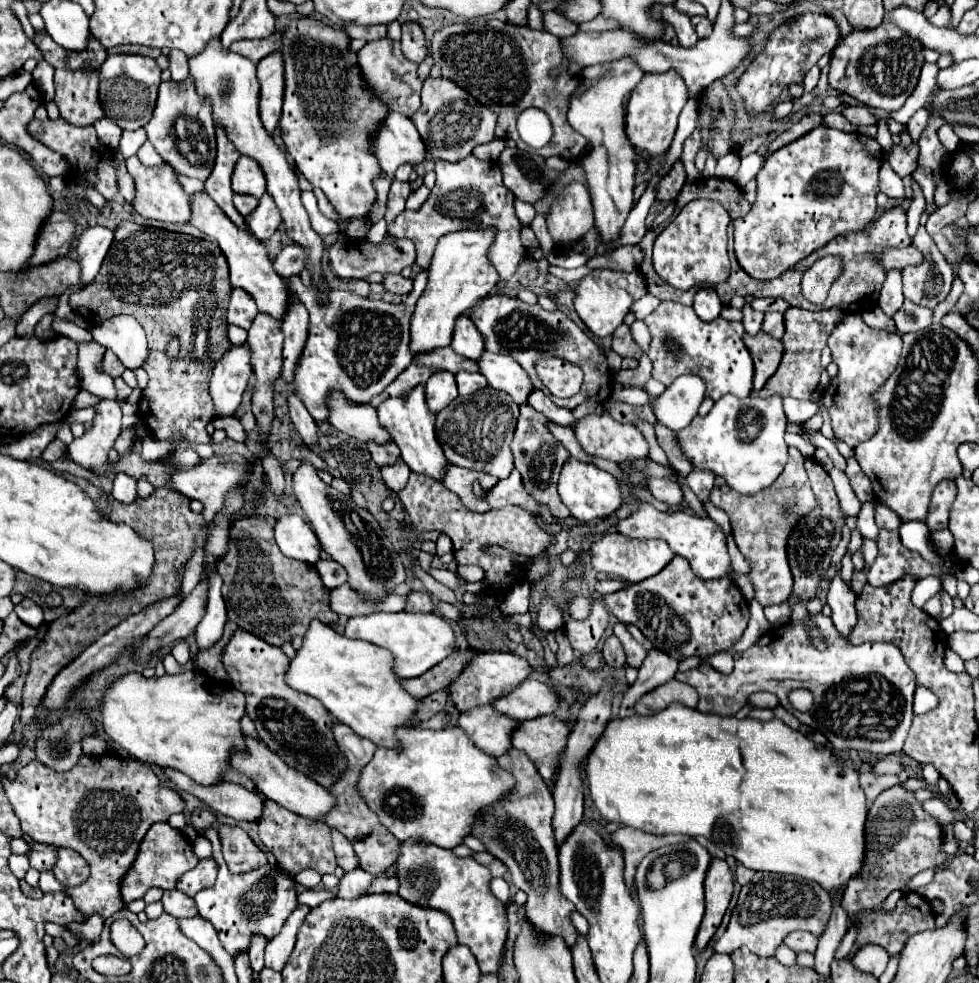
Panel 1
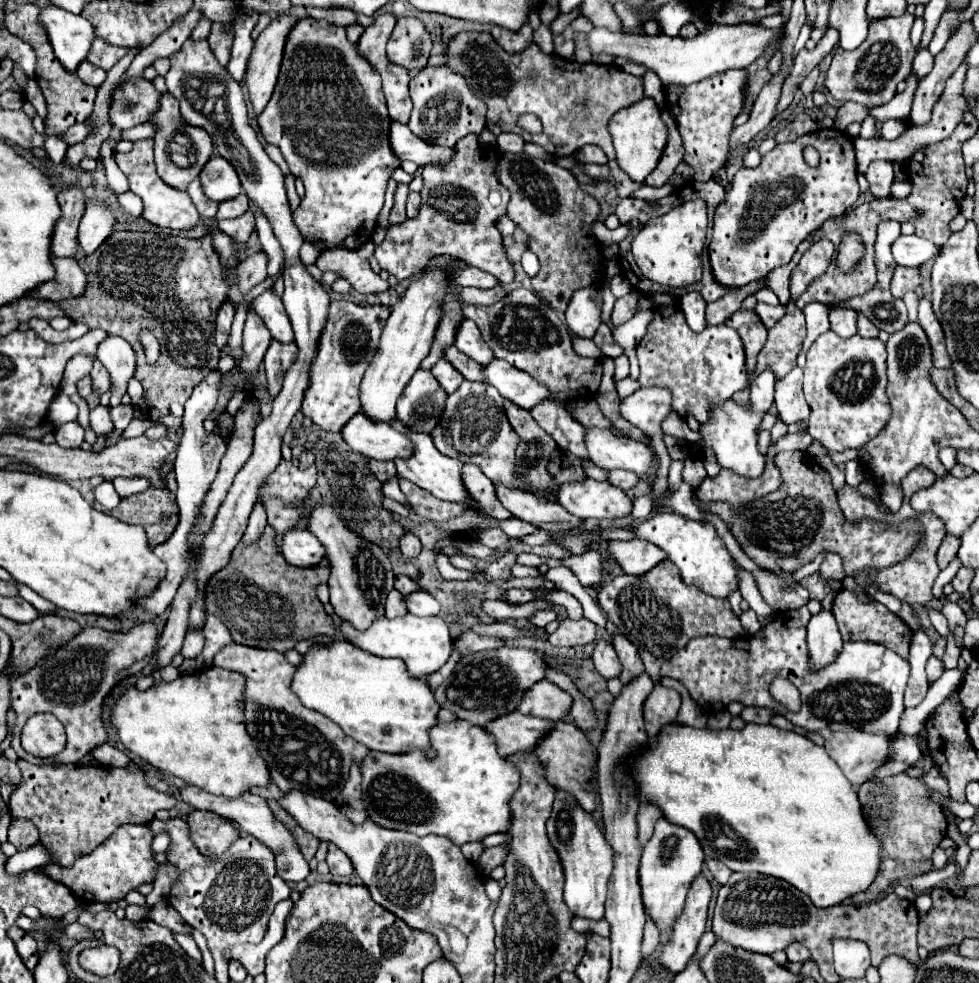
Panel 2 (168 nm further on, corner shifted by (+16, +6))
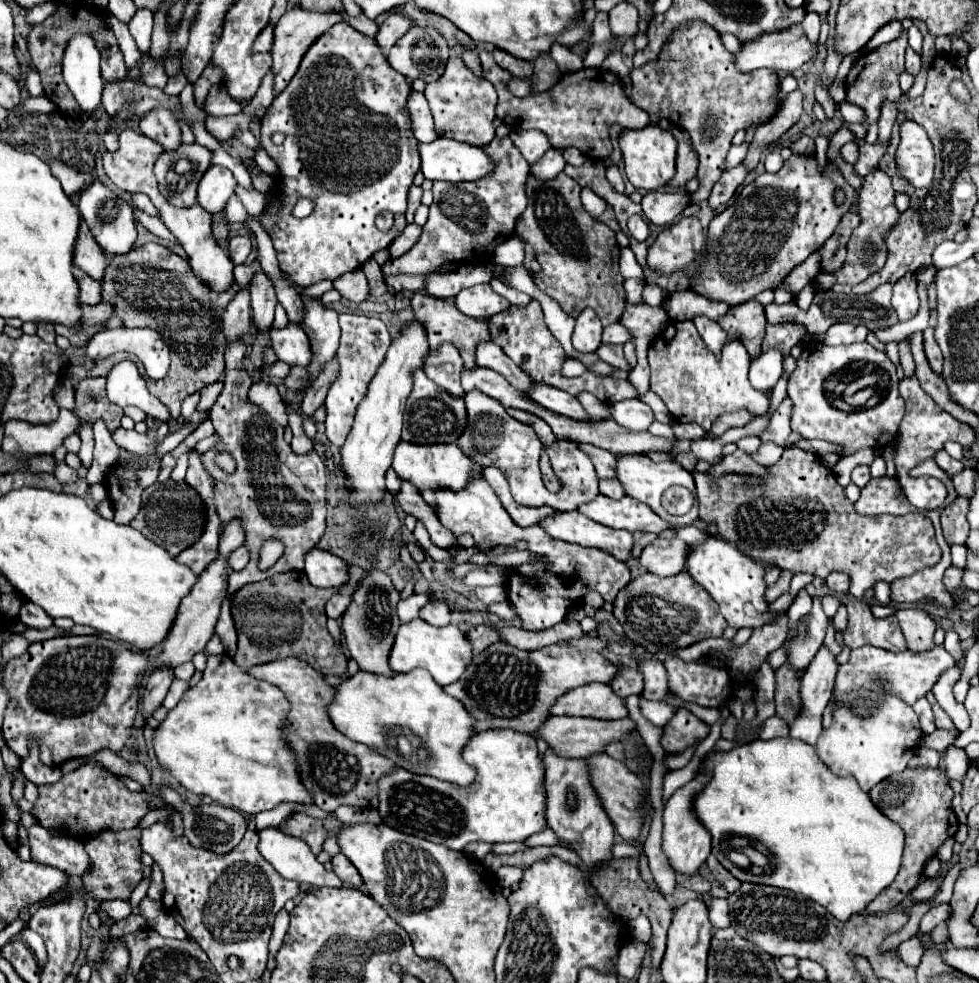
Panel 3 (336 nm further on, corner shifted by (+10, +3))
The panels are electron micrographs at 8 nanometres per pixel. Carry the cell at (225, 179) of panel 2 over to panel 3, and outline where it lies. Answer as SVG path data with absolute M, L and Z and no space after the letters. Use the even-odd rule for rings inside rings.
M212 165L200 179L198 203L210 213L220 213L226 207L228 199L236 193L236 187L238 183L230 169Z

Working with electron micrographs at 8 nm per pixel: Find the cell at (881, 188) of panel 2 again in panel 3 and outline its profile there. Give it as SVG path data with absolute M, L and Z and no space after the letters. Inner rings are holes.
M874 169L872 173L868 173L864 177L864 187L860 189L856 205L858 205L858 215L860 215L862 221L852 231L852 237L848 241L846 261L844 261L842 269L838 269L836 273L818 273L816 279L814 279L814 285L818 285L818 289L830 289L834 283L858 285L866 277L870 277L874 271L880 271L884 267L886 245L882 243L882 235L886 235L886 231L890 231L890 227L894 227L894 223L898 221L898 215L900 215L896 205L894 205L892 179L880 169Z

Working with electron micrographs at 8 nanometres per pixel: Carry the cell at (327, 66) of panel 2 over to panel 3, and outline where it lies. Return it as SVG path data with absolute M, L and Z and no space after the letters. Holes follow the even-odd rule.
M340 21L310 45L288 87L266 109L260 143L280 167L282 211L272 219L264 215L258 215L258 219L266 225L278 263L292 283L308 287L322 279L334 281L338 275L358 269L402 233L406 225L406 191L420 169L418 149L414 147L416 139L410 131L410 115L406 115L408 93L410 85L406 77L390 67L378 51L376 41L352 29L346 21ZM274 133L286 135L282 145L272 143L270 137ZM302 197L314 203L314 211L306 219L296 219L292 217L292 209ZM382 211L394 215L394 225L388 231L380 231L374 223Z

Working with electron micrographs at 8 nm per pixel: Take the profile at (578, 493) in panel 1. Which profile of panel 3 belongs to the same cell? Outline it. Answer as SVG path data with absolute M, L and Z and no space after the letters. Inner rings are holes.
M598 495L594 501L582 503L578 507L578 511L582 515L586 515L588 519L614 527L614 529L660 533L662 529L670 527L648 505L632 499L630 495L624 495L618 501L610 499L606 495Z

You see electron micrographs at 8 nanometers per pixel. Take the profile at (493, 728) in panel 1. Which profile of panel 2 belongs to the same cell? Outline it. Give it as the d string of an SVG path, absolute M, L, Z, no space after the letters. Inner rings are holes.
M512 712L486 724L486 728L494 734L500 756L512 756L518 752L532 752L536 744L554 728L554 724L556 722L552 720Z

